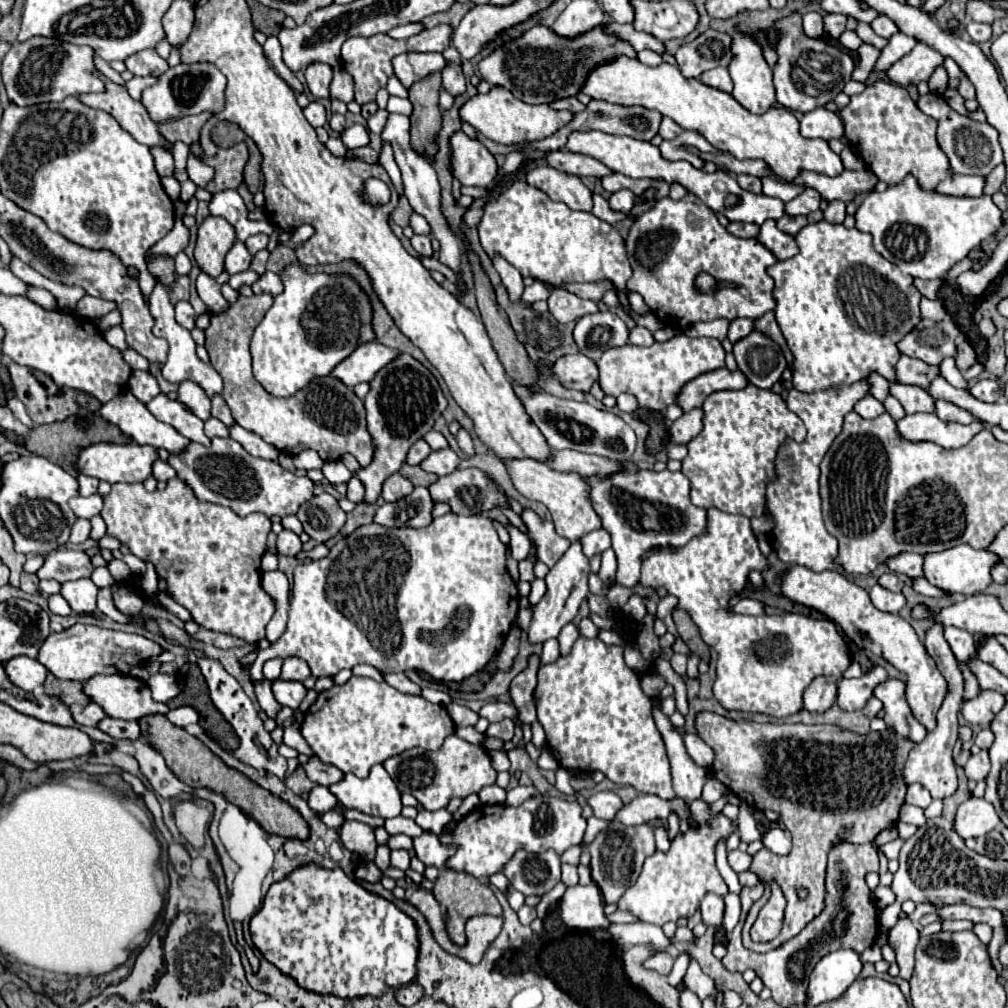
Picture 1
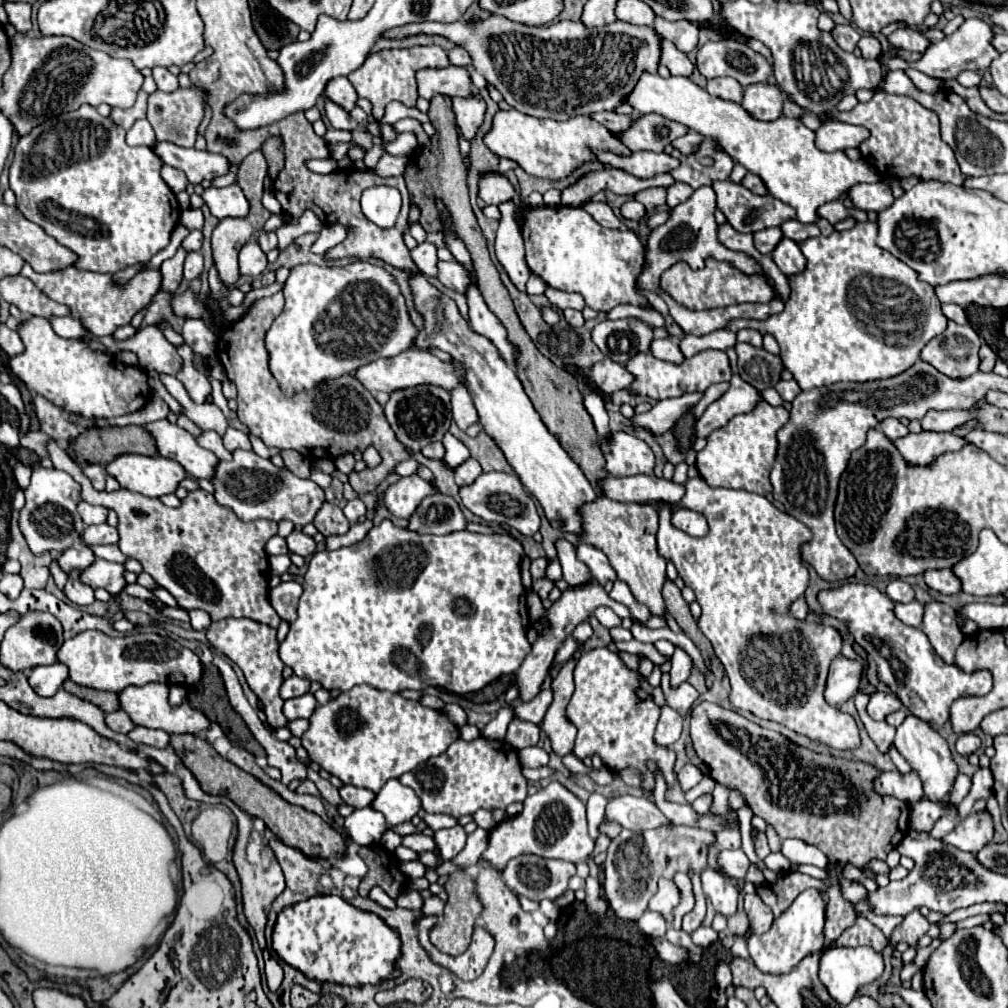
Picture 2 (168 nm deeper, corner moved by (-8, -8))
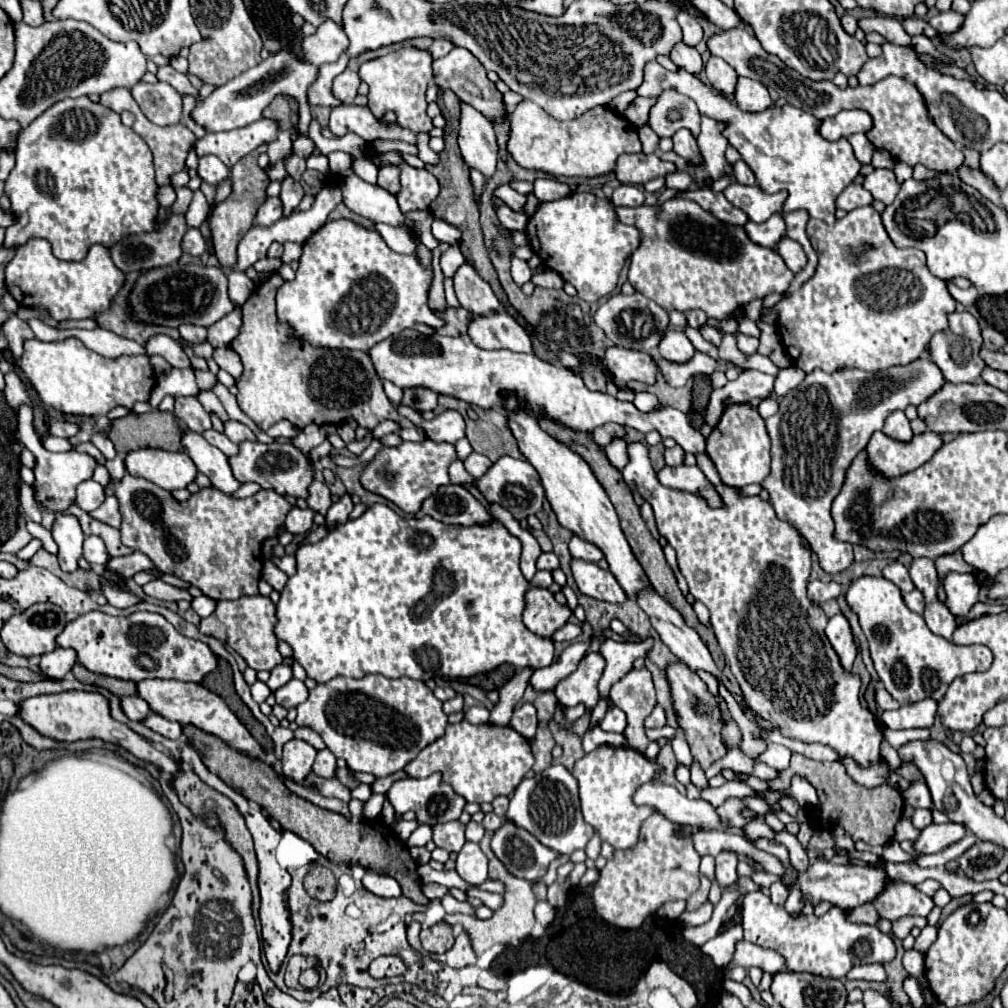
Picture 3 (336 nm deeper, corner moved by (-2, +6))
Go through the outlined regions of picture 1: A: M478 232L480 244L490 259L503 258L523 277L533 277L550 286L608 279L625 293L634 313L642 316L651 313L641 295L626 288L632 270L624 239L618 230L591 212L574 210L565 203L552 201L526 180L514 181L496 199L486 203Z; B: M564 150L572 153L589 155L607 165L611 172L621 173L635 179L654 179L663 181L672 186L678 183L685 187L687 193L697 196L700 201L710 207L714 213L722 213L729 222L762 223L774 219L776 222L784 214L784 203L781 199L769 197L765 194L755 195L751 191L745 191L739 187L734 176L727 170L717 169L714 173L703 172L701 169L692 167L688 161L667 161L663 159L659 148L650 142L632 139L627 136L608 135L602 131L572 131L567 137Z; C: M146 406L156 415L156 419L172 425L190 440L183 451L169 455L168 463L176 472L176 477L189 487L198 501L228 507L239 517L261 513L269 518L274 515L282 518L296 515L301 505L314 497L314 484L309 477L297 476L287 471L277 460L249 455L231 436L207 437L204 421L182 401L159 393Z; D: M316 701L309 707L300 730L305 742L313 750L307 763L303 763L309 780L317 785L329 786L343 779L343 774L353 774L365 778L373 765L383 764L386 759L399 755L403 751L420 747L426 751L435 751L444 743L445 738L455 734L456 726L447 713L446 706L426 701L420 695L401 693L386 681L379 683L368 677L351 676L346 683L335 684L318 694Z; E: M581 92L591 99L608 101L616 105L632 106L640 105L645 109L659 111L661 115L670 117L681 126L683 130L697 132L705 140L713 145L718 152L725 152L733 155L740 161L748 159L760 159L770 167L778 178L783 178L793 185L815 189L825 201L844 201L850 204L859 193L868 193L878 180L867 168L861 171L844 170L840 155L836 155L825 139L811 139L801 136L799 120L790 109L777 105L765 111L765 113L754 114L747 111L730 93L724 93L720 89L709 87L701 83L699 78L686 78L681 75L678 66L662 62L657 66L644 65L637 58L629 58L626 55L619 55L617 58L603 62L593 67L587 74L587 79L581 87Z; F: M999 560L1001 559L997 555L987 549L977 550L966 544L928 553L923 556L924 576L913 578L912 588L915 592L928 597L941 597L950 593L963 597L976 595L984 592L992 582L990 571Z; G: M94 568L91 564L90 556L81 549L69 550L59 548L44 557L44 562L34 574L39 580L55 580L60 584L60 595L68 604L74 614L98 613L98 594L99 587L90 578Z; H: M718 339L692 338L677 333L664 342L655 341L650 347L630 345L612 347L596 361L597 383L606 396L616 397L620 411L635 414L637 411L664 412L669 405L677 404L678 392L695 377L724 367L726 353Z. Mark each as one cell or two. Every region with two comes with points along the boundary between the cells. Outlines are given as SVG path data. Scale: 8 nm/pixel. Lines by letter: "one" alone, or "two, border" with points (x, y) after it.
A: one
B: one
C: two, border (211, 438), (207, 445), (195, 441), (190, 442)
D: two, border (314, 754), (322, 761), (330, 762), (343, 773)
E: two, border (843, 171), (836, 175), (829, 175), (817, 173), (814, 170), (802, 169), (792, 181)
F: two, border (923, 576), (937, 586), (944, 594)
G: two, border (89, 577), (84, 576), (67, 580), (60, 584)
H: two, border (616, 398), (623, 392), (632, 394), (639, 410)

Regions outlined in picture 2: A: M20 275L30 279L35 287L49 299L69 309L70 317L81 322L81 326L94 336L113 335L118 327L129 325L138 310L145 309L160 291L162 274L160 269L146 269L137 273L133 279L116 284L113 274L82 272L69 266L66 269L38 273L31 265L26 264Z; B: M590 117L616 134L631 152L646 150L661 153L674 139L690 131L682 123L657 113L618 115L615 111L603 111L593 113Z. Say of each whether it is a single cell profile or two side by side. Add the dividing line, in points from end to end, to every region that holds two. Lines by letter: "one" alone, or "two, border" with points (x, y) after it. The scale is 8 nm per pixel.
A: one
B: two, border (640, 114), (630, 126), (616, 134)

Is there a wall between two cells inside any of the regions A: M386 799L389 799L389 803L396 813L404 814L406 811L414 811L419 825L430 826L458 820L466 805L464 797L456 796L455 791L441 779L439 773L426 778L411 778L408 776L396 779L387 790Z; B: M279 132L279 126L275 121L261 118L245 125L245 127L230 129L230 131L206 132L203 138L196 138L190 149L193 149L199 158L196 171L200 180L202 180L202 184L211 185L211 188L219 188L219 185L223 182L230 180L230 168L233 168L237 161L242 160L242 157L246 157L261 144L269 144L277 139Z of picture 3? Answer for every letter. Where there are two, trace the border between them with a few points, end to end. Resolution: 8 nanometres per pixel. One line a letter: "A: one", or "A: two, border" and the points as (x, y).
A: one
B: two, border (199, 158), (205, 155), (214, 155), (229, 168)

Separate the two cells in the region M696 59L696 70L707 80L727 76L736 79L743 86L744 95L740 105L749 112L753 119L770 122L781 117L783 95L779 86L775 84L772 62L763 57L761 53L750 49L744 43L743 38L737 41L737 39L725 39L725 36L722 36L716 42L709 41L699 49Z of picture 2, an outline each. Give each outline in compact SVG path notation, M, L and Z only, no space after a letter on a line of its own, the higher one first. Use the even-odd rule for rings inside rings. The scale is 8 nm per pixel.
M722 36L716 42L709 41L699 49L696 59L696 70L706 77L707 80L727 76L736 79L743 88L758 83L775 83L772 62L763 57L761 53L756 53L756 51L750 49L744 43L743 38L739 38L739 41L737 41L737 39L725 39L725 36Z
M754 84L743 89L740 103L753 119L759 121L775 121L782 115L783 95L776 84Z

